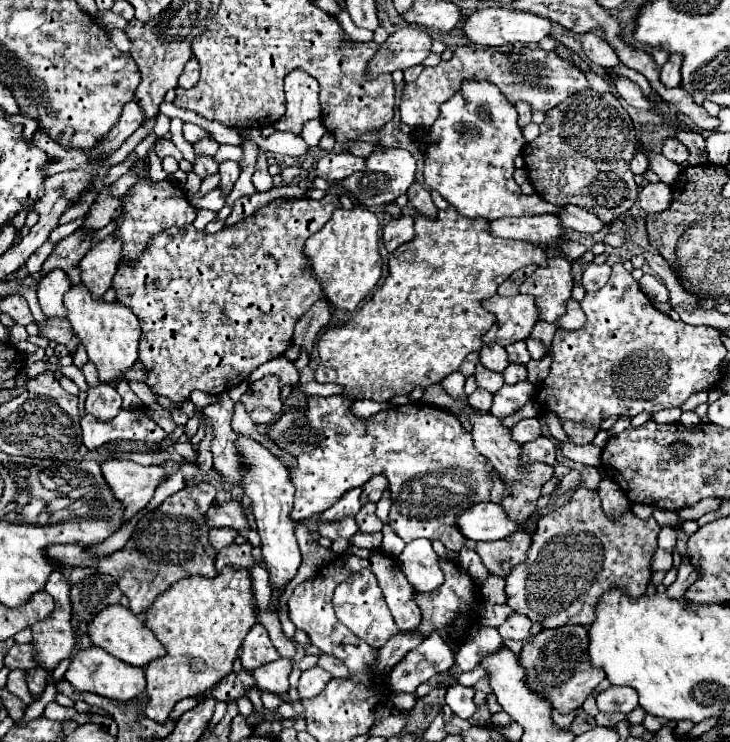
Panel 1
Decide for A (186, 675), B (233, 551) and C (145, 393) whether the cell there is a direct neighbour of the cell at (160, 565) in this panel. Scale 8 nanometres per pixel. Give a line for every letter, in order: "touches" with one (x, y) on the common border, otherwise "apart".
A: touches (177, 582)
B: touches (214, 563)
C: apart

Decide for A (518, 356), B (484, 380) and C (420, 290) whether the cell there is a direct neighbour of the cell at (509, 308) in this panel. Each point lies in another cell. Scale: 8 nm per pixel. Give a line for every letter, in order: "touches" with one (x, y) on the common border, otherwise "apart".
A: touches (515, 342)
B: apart
C: touches (492, 314)

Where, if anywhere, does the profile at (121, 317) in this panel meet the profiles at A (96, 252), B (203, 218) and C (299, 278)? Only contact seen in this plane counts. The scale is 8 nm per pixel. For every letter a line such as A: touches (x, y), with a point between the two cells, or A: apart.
A: touches (90, 291)
B: apart
C: touches (138, 322)

